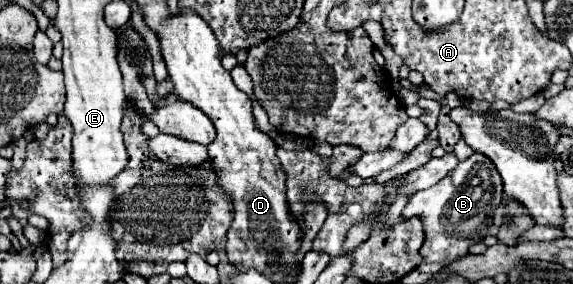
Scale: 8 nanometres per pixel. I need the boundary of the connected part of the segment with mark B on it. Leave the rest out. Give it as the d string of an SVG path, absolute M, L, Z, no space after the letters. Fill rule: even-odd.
M473 152L435 186L415 192L403 210L403 218L423 216L425 244L421 246L421 256L425 262L441 262L447 268L455 260L467 256L469 248L489 234L489 228L493 226L493 212L501 200L503 182L495 164L487 156Z

